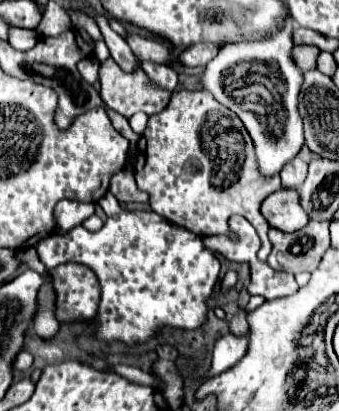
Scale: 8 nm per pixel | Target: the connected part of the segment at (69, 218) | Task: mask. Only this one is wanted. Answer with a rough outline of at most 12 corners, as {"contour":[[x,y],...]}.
{"contour":[[61,200],[55,208],[57,232],[83,224],[93,204]]}

